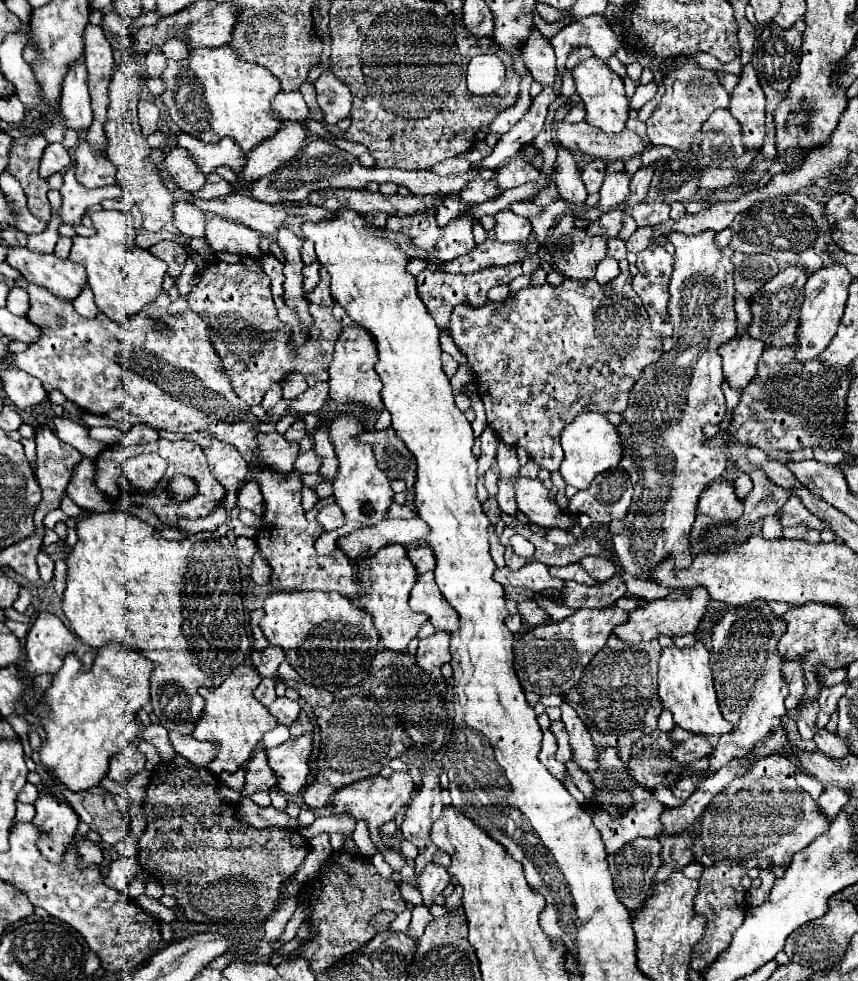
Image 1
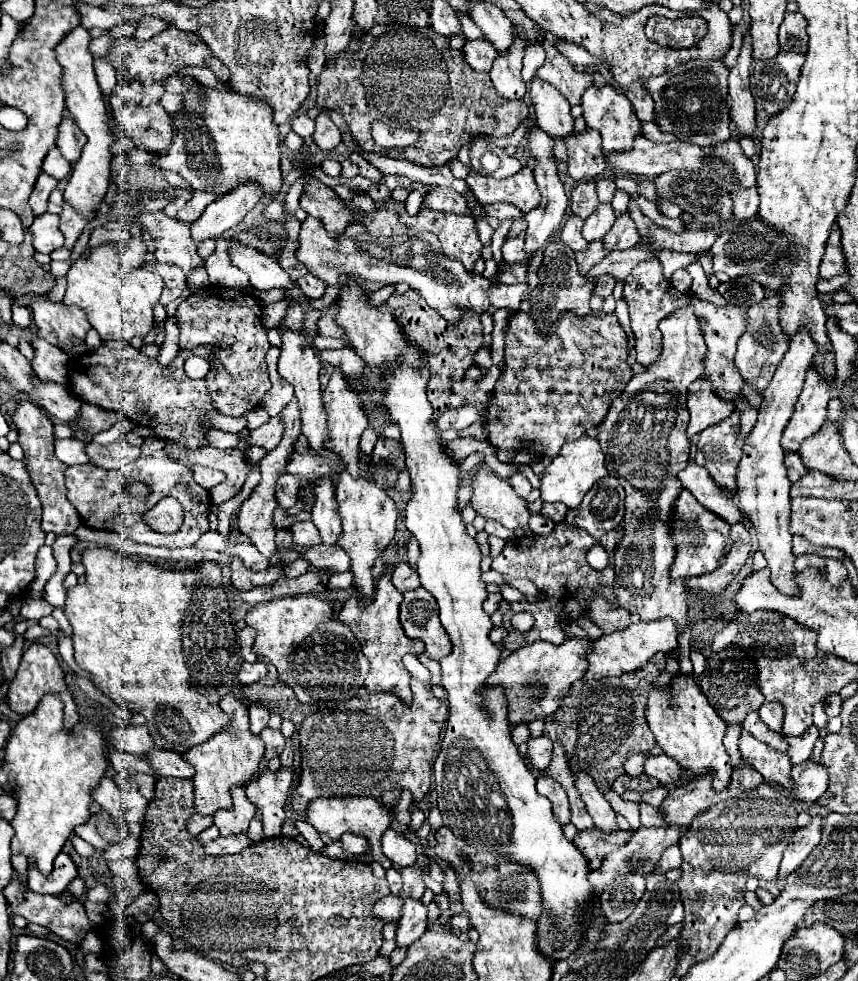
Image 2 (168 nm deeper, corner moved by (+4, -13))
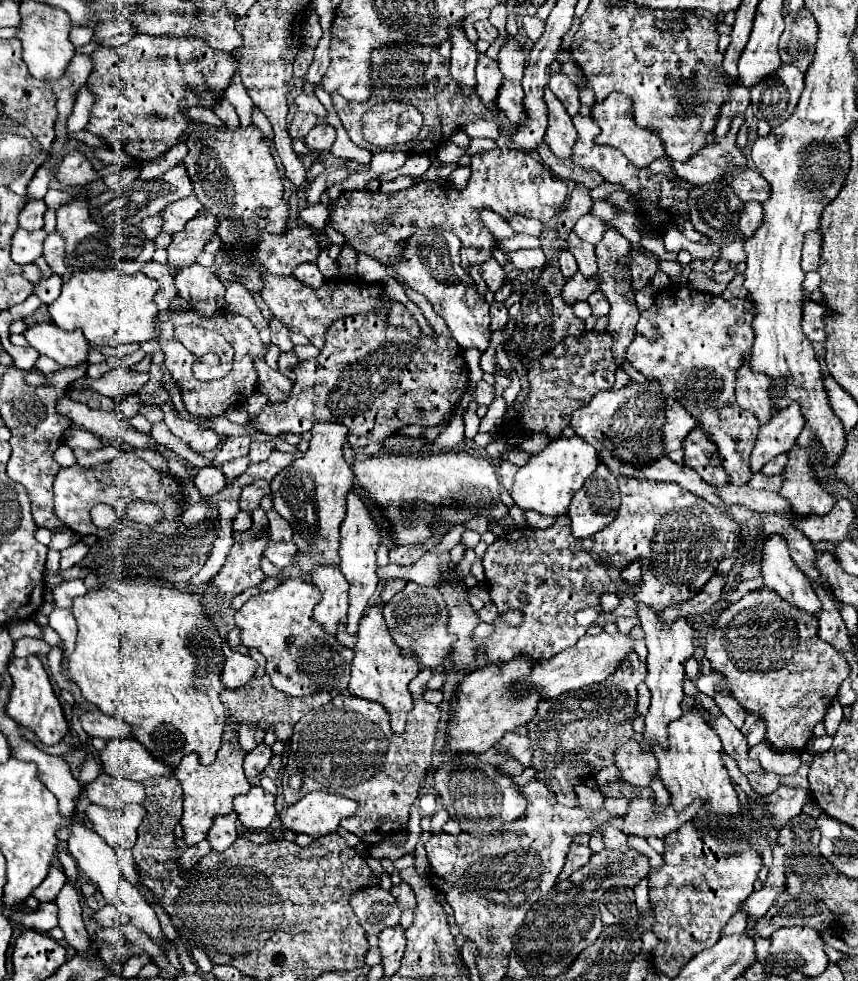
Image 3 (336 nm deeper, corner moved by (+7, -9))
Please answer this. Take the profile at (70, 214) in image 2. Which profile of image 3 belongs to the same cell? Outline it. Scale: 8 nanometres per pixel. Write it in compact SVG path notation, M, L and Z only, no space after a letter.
M58 230L50 232L46 236L46 240L44 240L44 258L52 266L52 272L60 274L60 276L66 272L66 264L64 264L64 258L66 258L64 248L66 248L66 244L64 242L66 240L58 234Z

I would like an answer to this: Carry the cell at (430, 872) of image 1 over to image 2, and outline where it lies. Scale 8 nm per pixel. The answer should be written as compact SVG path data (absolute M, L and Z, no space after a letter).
M407 898L403 904L401 920L397 922L397 948L411 946L427 930L427 906L421 900Z

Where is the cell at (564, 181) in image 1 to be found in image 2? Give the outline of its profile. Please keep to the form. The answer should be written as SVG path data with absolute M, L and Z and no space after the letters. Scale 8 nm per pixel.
M569 216L567 222L563 224L561 232L559 232L561 240L573 252L585 252L585 248L587 248L587 240L581 236L581 228L583 228L583 220L579 216Z

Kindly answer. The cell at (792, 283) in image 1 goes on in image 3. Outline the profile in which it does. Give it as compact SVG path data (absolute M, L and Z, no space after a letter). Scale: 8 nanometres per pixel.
M750 354L744 356L742 366L736 372L736 402L756 414L760 424L766 424L772 416L768 388L772 386L770 376L762 372L754 372L750 366Z

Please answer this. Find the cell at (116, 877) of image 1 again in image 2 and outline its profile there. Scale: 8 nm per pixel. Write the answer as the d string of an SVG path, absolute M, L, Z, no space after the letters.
M97 884L95 888L91 888L91 890L87 892L87 898L89 898L91 902L109 902L111 890L109 890L105 884Z

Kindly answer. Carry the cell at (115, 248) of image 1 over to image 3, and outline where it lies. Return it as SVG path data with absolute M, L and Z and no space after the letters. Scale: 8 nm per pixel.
M80 270L70 276L68 282L64 282L62 294L52 304L48 304L48 314L52 322L64 330L80 328L90 344L142 344L154 340L152 320L158 312L154 302L156 290L158 282L142 272L128 276L118 270Z

